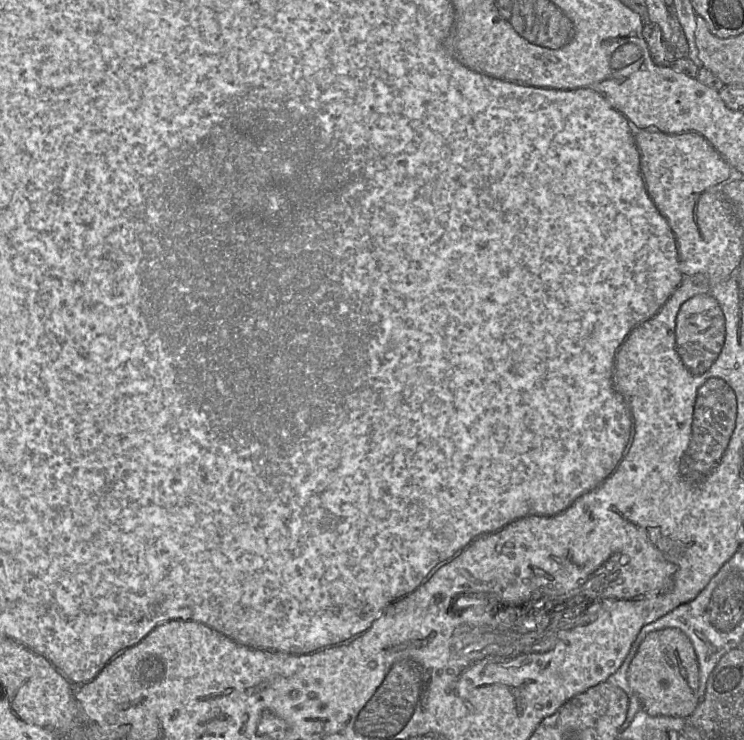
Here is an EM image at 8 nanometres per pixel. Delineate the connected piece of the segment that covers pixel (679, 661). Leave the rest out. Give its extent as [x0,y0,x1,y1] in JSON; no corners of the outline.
[627,628,699,717]

